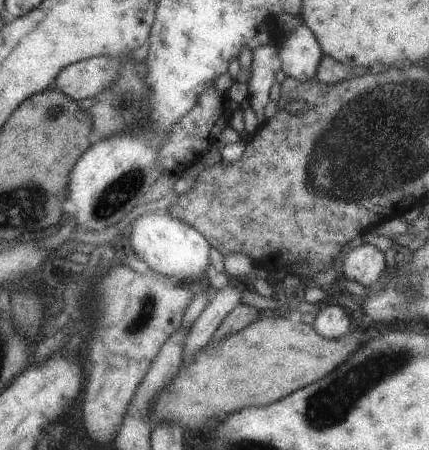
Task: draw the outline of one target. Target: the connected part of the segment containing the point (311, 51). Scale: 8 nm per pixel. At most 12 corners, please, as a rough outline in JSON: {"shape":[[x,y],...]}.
{"shape":[[302,23],[276,47],[279,68],[298,81],[314,79],[323,54]]}

